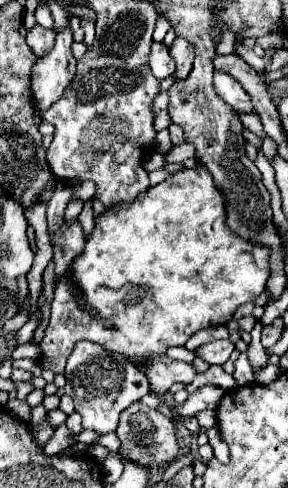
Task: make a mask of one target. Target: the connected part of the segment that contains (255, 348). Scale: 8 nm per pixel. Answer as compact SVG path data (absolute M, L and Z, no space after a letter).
M256 324L254 330L250 332L252 334L252 342L248 346L248 360L252 364L254 370L260 370L260 368L266 368L268 366L268 356L266 356L266 350L264 346L260 344L260 332L262 332L262 324Z

